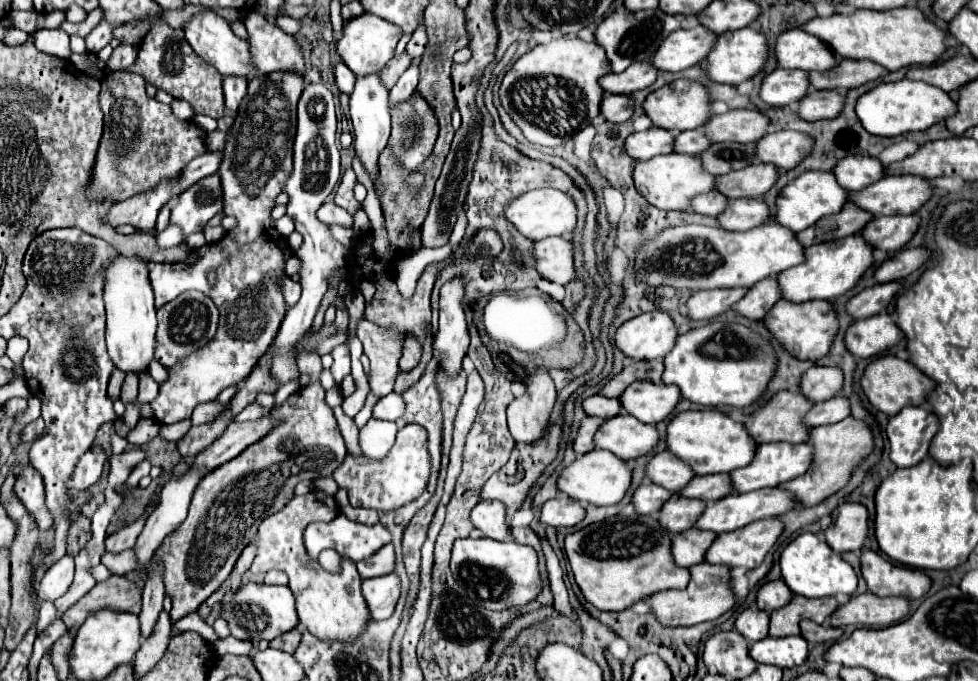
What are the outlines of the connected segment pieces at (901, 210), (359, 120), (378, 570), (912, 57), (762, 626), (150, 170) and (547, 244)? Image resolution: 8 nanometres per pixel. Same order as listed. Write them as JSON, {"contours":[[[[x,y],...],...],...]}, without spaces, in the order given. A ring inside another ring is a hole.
{"contours":[[[[886,175],[866,189],[850,191],[848,201],[874,217],[912,215],[930,199],[930,195],[932,187],[928,185],[928,179],[912,175]]],[[[362,75],[356,77],[354,91],[350,95],[350,119],[354,127],[354,149],[360,155],[366,171],[370,173],[374,187],[378,179],[378,155],[386,147],[390,137],[390,111],[388,111],[388,93],[382,87],[378,75]]],[[[392,543],[378,549],[372,557],[358,561],[358,573],[362,579],[388,575],[392,571],[394,571],[394,547],[392,547]]],[[[898,7],[890,11],[854,11],[852,15],[834,13],[826,19],[814,17],[800,29],[818,37],[838,57],[854,61],[874,61],[888,71],[896,71],[908,65],[930,65],[944,53],[946,31],[930,23],[916,7]]],[[[748,607],[736,617],[736,629],[748,641],[760,641],[768,635],[768,621],[770,621],[770,615],[766,611]]],[[[110,73],[102,79],[100,109],[104,113],[104,135],[94,165],[88,197],[124,201],[152,189],[160,179],[176,177],[188,161],[202,155],[206,133],[192,121],[176,121],[170,105],[146,97],[144,79],[134,73]]],[[[546,237],[542,241],[534,241],[534,257],[536,257],[536,271],[544,279],[560,285],[566,285],[568,281],[576,279],[572,245],[568,239]]]]}

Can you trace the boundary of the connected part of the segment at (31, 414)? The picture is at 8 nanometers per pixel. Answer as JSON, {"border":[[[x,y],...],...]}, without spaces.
{"border":[[[31,396],[28,399],[28,407],[26,411],[16,417],[16,423],[14,423],[14,427],[12,427],[12,435],[10,435],[10,439],[12,439],[12,445],[14,445],[14,447],[20,443],[20,431],[24,429],[24,425],[30,423],[30,421],[34,421],[34,419],[37,419],[40,416],[41,401],[38,397]]]}

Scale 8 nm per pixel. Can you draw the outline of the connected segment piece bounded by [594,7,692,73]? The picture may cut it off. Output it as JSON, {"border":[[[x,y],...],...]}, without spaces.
{"border":[[[620,7],[618,11],[608,15],[598,25],[594,37],[596,37],[596,43],[606,51],[606,57],[612,65],[612,71],[622,73],[626,67],[630,67],[634,61],[638,61],[638,51],[640,51],[640,61],[648,63],[652,53],[656,53],[656,49],[660,47],[660,41],[664,41],[664,37],[668,37],[668,33],[672,33],[676,29],[682,29],[682,27],[692,27],[692,17],[668,15],[660,9],[630,13],[628,9]]]}

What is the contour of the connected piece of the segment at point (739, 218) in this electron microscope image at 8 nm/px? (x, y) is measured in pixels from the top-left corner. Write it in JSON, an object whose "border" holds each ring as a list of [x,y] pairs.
{"border":[[[732,199],[728,209],[720,213],[718,223],[728,231],[748,231],[762,225],[770,217],[770,211],[762,199]]]}

